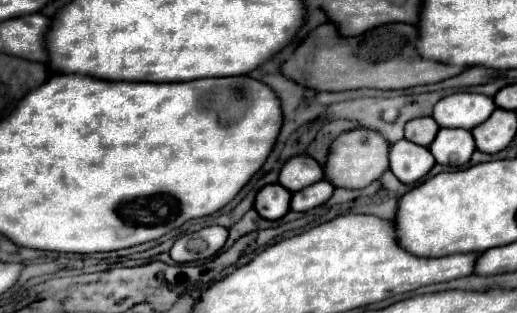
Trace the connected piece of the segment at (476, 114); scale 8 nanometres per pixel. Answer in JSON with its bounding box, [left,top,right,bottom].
[434,94,496,130]

